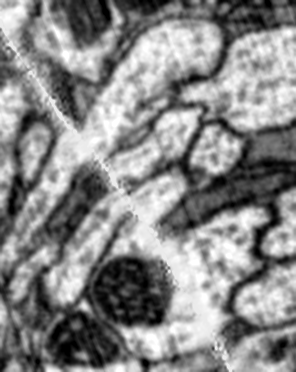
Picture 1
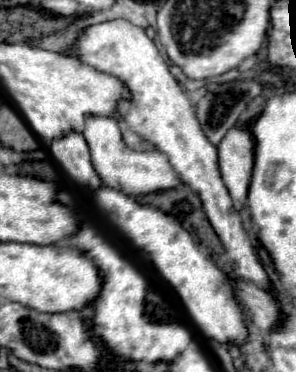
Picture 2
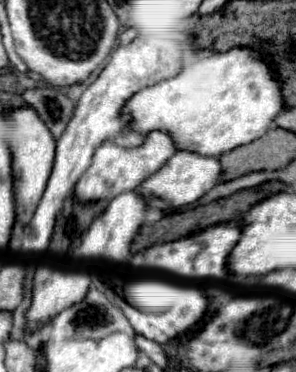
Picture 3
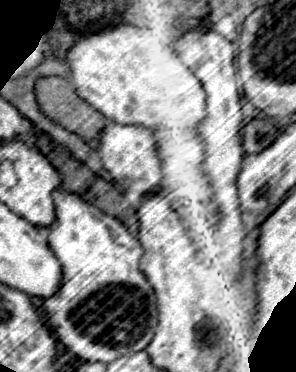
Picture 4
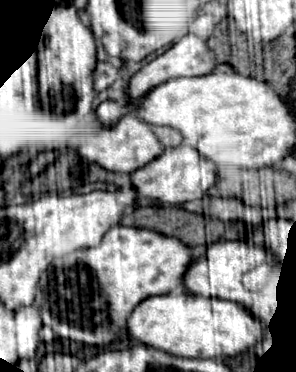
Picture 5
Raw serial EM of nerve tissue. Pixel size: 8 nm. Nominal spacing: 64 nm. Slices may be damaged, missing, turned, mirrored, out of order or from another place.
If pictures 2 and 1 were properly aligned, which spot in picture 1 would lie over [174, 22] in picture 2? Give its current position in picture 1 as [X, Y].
[108, 18]

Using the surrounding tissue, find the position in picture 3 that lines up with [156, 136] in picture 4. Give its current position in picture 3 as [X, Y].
[159, 156]

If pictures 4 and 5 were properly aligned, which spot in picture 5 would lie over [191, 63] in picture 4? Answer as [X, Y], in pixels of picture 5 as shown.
[200, 74]

